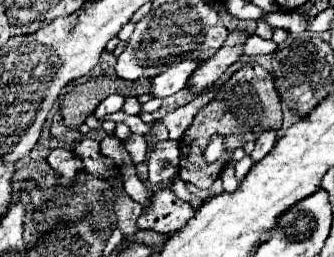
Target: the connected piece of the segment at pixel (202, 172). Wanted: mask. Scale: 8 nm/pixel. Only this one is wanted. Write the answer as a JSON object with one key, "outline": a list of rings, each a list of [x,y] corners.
{"outline":[[[247,63],[239,71],[231,75],[227,83],[223,83],[215,95],[213,101],[209,101],[195,117],[193,123],[187,127],[183,133],[179,147],[181,147],[181,165],[179,165],[179,177],[183,181],[195,181],[201,185],[201,189],[211,187],[211,183],[219,177],[223,163],[217,161],[213,165],[207,165],[203,161],[203,149],[209,141],[211,135],[219,133],[223,135],[225,147],[229,151],[235,151],[237,147],[245,145],[247,141],[257,141],[257,137],[265,131],[279,131],[283,121],[283,111],[281,111],[281,101],[279,95],[273,87],[273,77],[269,75],[267,69],[263,69],[257,63]]]}

